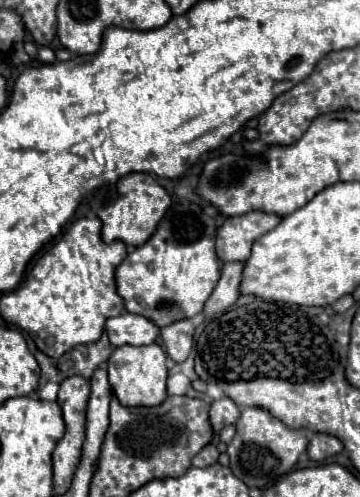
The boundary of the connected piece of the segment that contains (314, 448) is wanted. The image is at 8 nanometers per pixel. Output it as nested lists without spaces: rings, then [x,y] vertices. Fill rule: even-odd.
[[[315,433],[315,435],[311,435],[307,453],[313,461],[323,461],[323,459],[339,453],[341,449],[343,449],[343,443],[337,437],[325,435],[325,433]]]

